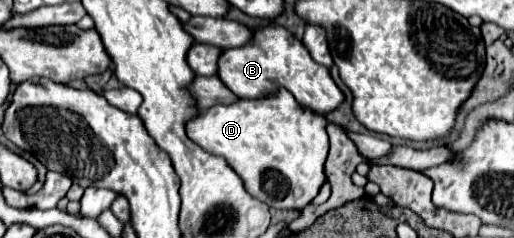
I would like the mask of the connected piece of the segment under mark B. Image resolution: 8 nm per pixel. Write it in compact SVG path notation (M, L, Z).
M278 25L256 29L254 41L246 47L226 49L218 65L218 77L240 99L268 97L274 95L280 87L286 87L302 107L322 117L332 113L344 101L344 93L330 77L330 71L312 59L310 51L302 45L302 41L294 39L284 27Z

